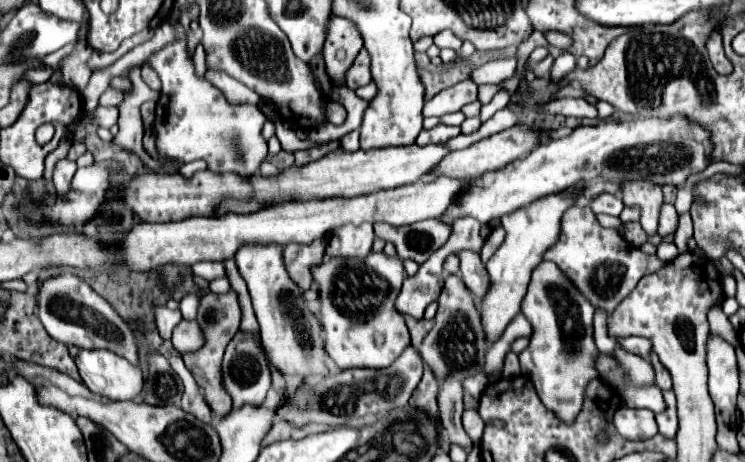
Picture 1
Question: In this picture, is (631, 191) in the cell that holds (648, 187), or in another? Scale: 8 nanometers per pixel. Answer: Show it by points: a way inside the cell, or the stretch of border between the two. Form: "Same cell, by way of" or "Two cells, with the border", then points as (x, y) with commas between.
Same cell, by way of (640, 194)

